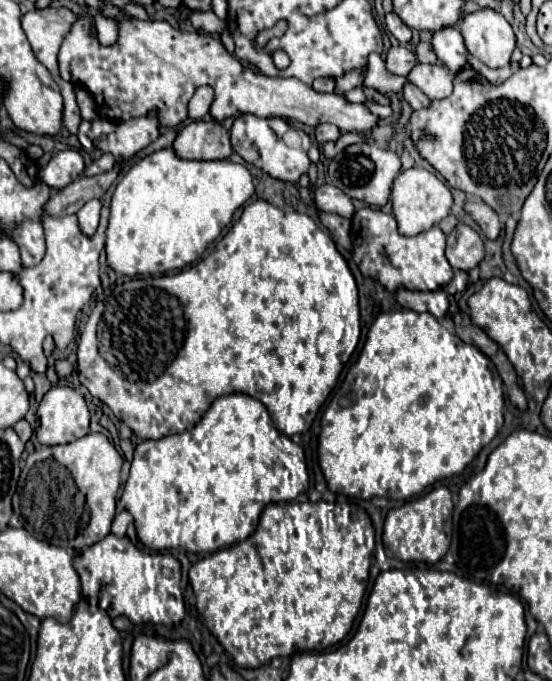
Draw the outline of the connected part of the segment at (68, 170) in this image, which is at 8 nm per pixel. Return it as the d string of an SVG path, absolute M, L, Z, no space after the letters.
M67 149L53 155L51 161L39 171L39 177L47 187L51 187L53 191L59 191L59 189L65 189L71 181L75 181L83 173L83 169L85 165L83 165L81 153Z

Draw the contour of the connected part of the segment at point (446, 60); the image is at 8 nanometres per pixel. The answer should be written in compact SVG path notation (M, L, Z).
M443 27L443 29L435 31L431 45L433 45L433 51L437 53L439 61L453 75L467 65L467 49L463 45L463 37L457 27Z

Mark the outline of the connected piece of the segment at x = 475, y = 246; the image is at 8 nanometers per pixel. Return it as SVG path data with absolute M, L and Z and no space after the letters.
M459 223L447 237L445 257L453 269L471 271L479 267L479 263L485 257L485 247L479 233L469 225Z

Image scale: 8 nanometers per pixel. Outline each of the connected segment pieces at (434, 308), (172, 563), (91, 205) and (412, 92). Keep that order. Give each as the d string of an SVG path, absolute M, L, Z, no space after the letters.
M399 287L395 297L403 307L415 309L415 311L427 311L427 313L435 315L437 319L443 317L449 309L449 299L447 299L443 289L437 289L437 291L411 291L411 289Z
M111 533L75 557L75 571L79 573L82 596L89 605L105 609L111 619L125 615L137 625L177 625L185 615L179 587L181 563L169 553L145 553L137 549L129 537Z
M91 199L91 201L87 201L87 203L79 209L79 213L77 213L81 231L83 231L85 235L89 235L89 237L97 231L99 211L101 211L101 201L99 201L99 199Z
M407 83L407 85L403 87L403 99L405 99L413 109L423 109L423 107L427 107L427 105L431 103L431 99L429 99L423 91L419 91L413 83Z

